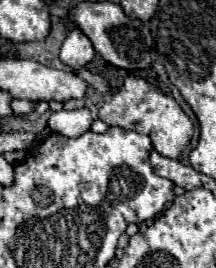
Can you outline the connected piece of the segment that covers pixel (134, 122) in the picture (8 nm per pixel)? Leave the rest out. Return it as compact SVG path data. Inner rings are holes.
M138 76L126 78L124 86L100 108L98 118L108 126L118 126L124 130L134 130L150 136L154 150L166 158L178 158L182 150L190 144L194 134L194 124L178 106L178 102L172 96L164 94L160 88L152 86L148 80Z

